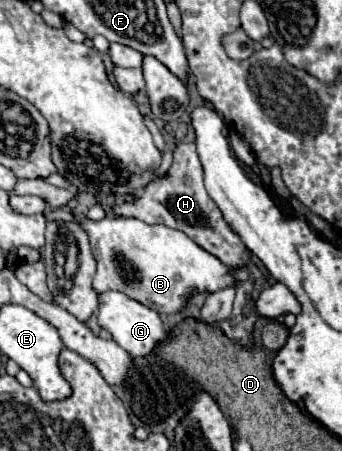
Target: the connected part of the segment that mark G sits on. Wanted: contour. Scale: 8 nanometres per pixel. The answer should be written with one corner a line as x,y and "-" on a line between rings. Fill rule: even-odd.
104,292
98,296
100,300
100,312
98,312
98,324
106,328
112,338
132,356
148,356
154,352
154,348
166,340
166,332
162,326
162,320
158,312
142,306
140,302
128,298
122,292

